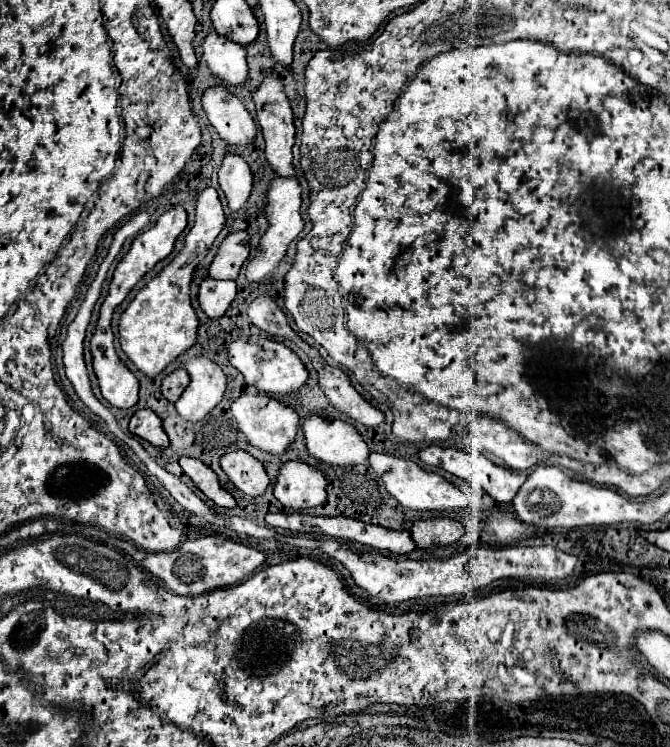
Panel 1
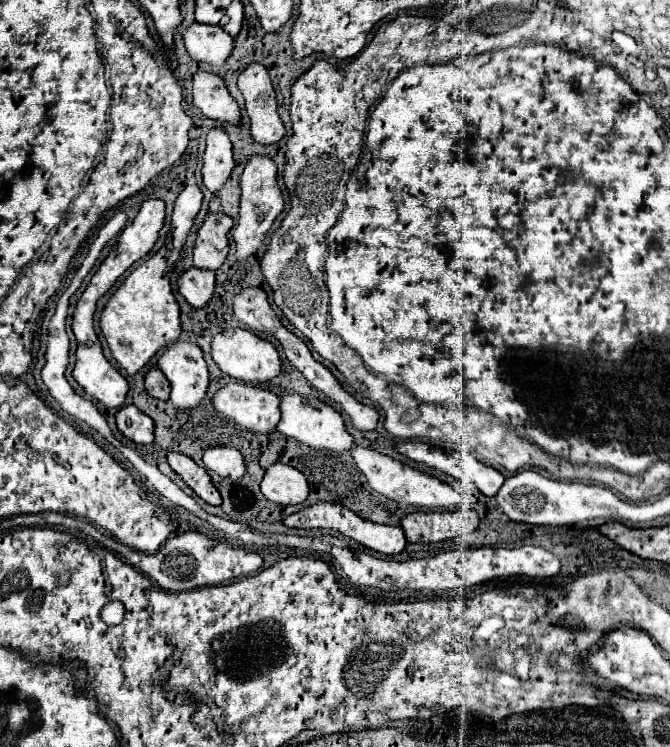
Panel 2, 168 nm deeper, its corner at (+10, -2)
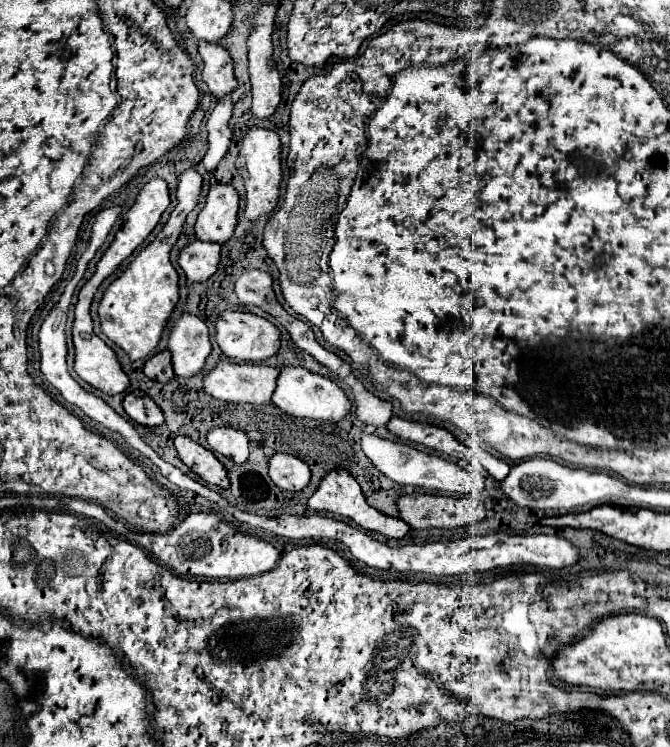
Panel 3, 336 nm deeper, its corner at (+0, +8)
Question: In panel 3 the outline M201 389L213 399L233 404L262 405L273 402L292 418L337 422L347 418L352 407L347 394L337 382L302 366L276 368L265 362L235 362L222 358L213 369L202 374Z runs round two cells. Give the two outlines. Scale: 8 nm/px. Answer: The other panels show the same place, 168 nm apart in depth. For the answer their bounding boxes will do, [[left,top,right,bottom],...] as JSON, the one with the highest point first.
[[202,358,279,405],[271,365,352,422]]

